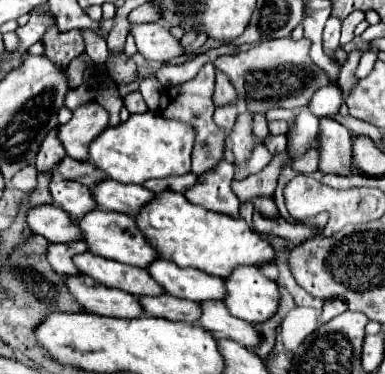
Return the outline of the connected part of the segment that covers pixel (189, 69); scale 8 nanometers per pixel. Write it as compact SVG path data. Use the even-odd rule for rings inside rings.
M232 45L232 47L212 49L212 51L208 51L208 53L200 55L200 57L196 57L196 59L184 63L184 65L178 65L178 67L162 65L162 67L156 71L156 79L158 79L164 87L172 87L172 85L178 85L178 83L190 81L190 79L198 73L198 69L202 67L202 63L206 63L206 61L214 61L214 59L220 57L220 55L228 55L228 53L234 51L234 49L236 49L234 45Z

